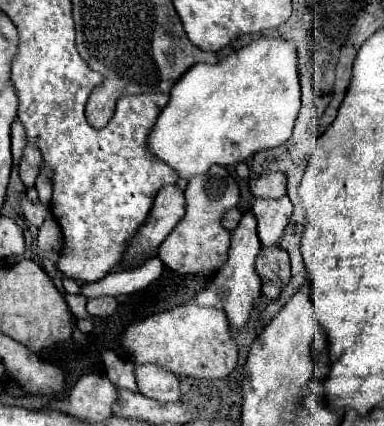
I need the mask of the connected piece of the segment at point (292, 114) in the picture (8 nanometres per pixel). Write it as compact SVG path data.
M258 37L234 53L234 59L236 63L230 63L230 57L226 57L216 65L198 63L190 67L176 87L172 87L170 103L160 113L160 119L148 137L150 151L174 167L184 179L208 171L214 163L240 163L256 151L278 147L292 135L292 127L300 111L300 73L294 41L286 37Z

